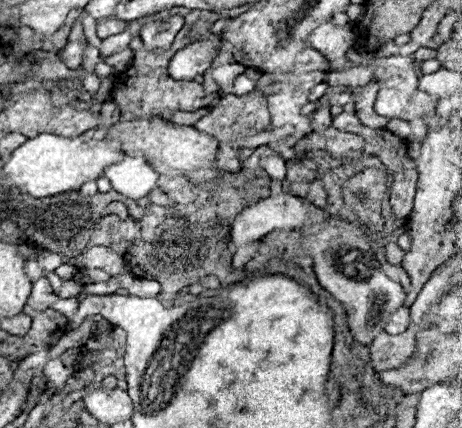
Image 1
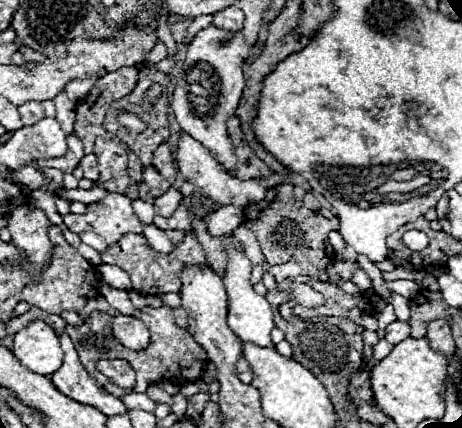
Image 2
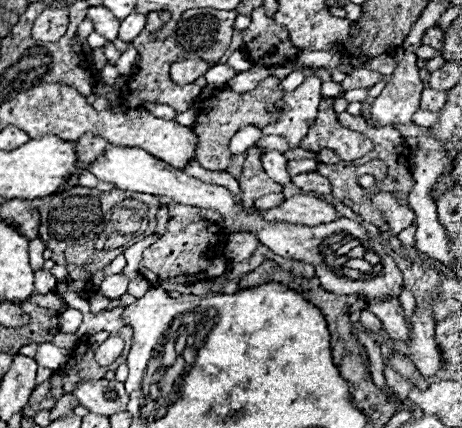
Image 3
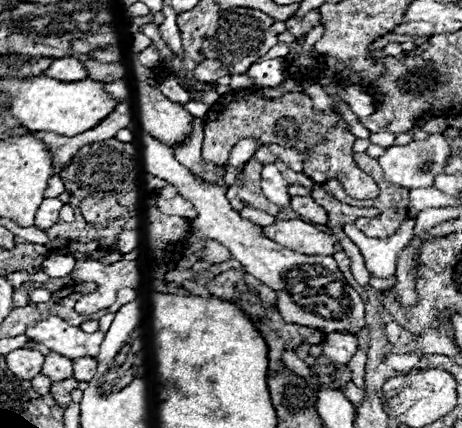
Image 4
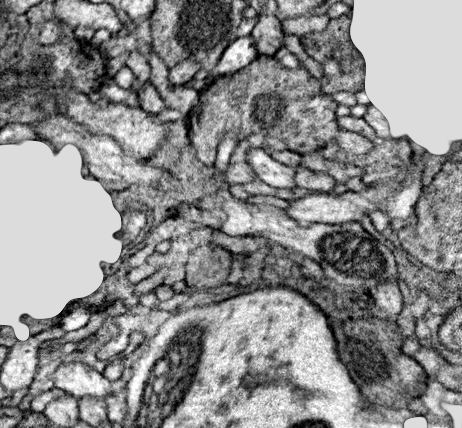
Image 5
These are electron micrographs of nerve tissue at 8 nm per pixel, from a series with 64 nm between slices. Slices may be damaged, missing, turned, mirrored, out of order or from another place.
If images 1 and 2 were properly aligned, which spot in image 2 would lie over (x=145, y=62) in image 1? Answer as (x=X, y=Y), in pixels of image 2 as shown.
(x=152, y=370)

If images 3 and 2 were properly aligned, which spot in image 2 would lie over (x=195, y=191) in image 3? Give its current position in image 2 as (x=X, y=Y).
(x=232, y=257)

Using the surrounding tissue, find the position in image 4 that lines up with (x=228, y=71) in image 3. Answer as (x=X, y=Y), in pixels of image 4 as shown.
(x=254, y=79)

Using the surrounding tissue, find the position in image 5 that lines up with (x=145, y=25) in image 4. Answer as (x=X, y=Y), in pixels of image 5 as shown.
(x=111, y=49)

